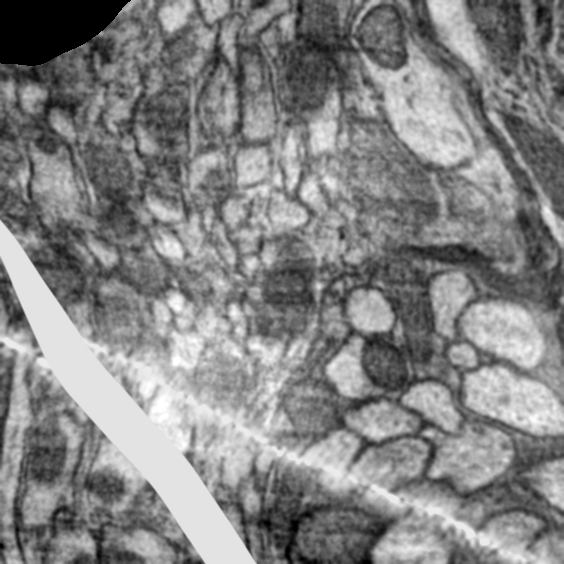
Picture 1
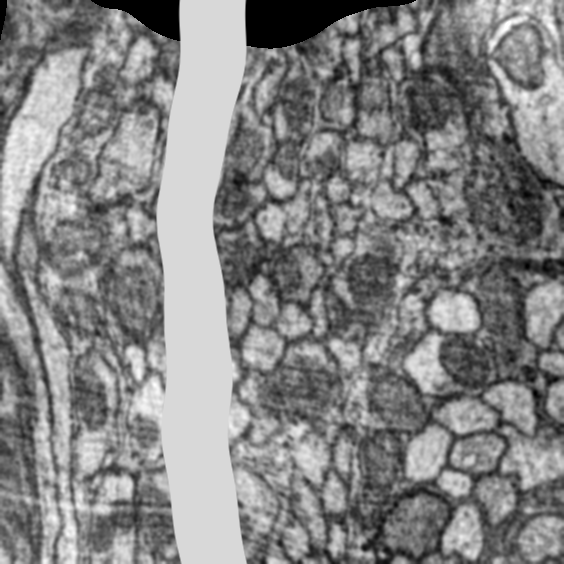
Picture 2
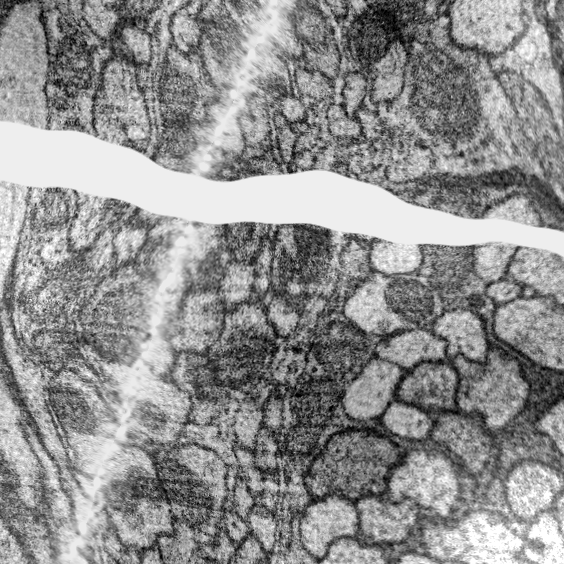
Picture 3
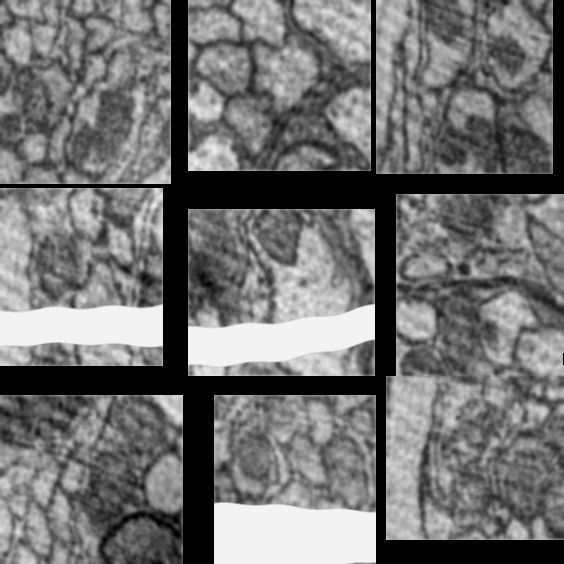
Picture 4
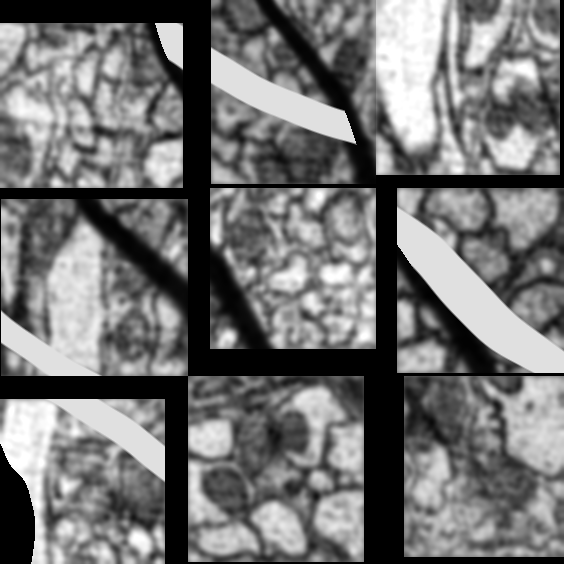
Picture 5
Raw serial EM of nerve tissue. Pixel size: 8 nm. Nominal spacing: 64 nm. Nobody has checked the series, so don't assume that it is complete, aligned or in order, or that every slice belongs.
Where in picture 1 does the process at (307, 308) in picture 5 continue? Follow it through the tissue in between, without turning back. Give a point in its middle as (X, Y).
(235, 211)

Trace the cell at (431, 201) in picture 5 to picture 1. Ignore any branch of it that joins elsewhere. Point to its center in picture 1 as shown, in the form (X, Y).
(399, 461)

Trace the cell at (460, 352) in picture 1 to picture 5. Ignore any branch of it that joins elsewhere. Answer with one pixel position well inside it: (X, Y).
(322, 481)

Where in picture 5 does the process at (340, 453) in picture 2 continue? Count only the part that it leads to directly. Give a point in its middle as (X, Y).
(113, 59)

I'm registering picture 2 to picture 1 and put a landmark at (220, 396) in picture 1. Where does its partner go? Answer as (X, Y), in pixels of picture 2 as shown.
(306, 392)

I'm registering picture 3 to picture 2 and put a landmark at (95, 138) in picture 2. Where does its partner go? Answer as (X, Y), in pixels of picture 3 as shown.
(80, 94)

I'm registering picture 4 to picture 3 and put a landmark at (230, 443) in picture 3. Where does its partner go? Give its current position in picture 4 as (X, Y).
(22, 489)

